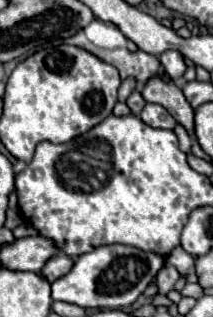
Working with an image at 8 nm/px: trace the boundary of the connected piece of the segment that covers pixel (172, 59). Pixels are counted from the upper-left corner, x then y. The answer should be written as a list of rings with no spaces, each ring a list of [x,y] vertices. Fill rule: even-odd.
[[[165,51],[161,57],[159,57],[161,65],[165,67],[165,73],[171,77],[171,79],[179,79],[183,77],[185,73],[185,59],[179,51]]]

